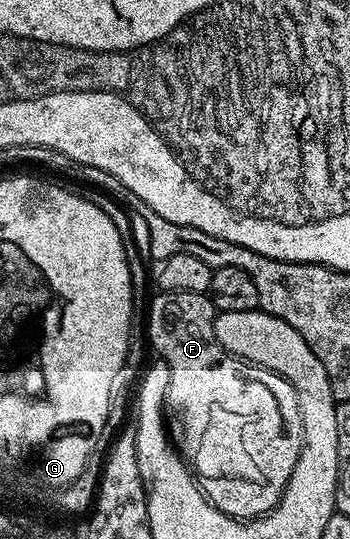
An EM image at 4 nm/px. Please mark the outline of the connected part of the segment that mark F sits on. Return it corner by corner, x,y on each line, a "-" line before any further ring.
156,292
156,297
149,301
147,315
147,333
151,336
151,345
156,349
158,356
169,367
169,387
167,388
167,405
175,410
170,410
169,417
169,437
176,449
179,450
180,457
187,462
192,474
200,482
207,502
217,511
221,511
227,517
237,517
240,519
254,519
264,517
270,509
278,505
283,489
289,483
289,475
293,475
293,467
297,467
297,459
303,450
303,416
297,395
293,387
281,375
272,373
270,369
253,365
250,361
244,361
241,357
227,352
223,344
217,339
215,334
215,319
217,310
215,304
211,302
207,293
165,293

